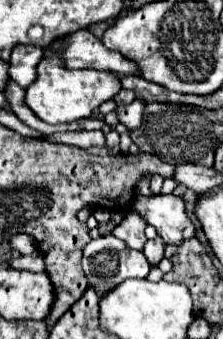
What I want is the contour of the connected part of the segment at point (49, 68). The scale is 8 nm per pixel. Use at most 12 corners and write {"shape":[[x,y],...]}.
{"shape":[[38,65],[26,105],[44,123],[90,117],[122,89],[108,71]]}

